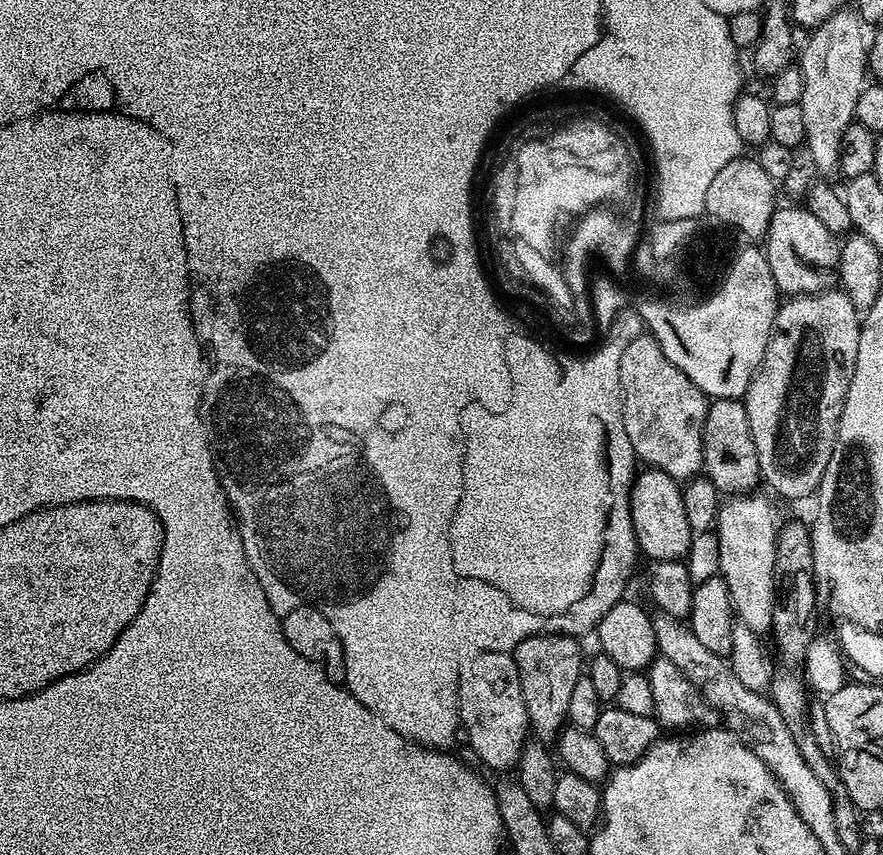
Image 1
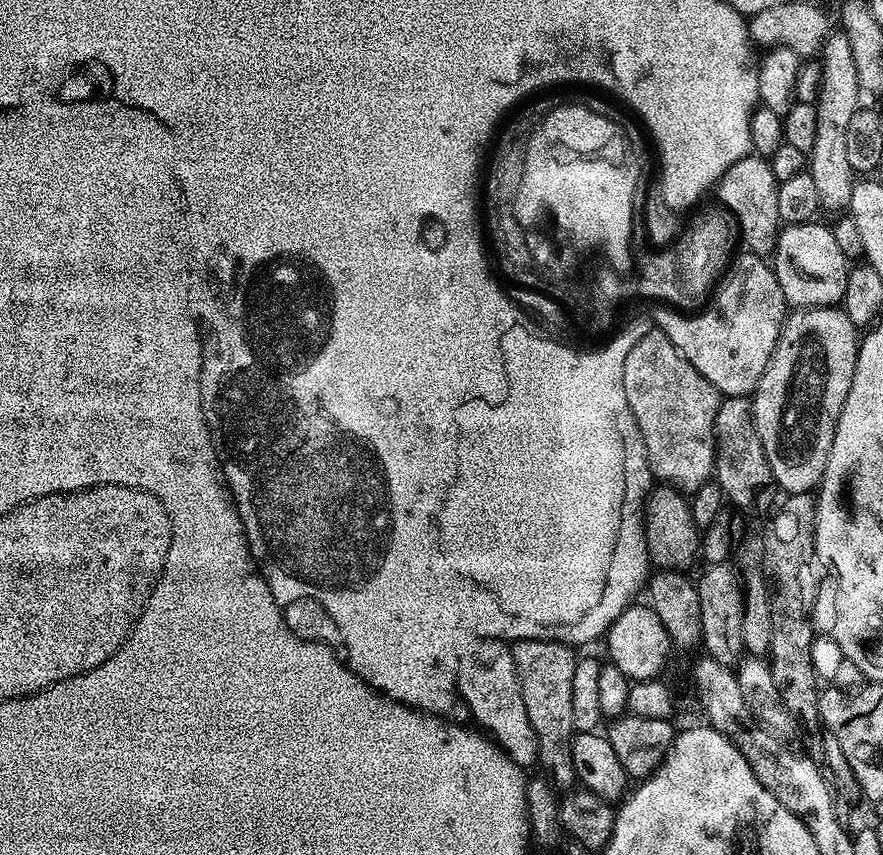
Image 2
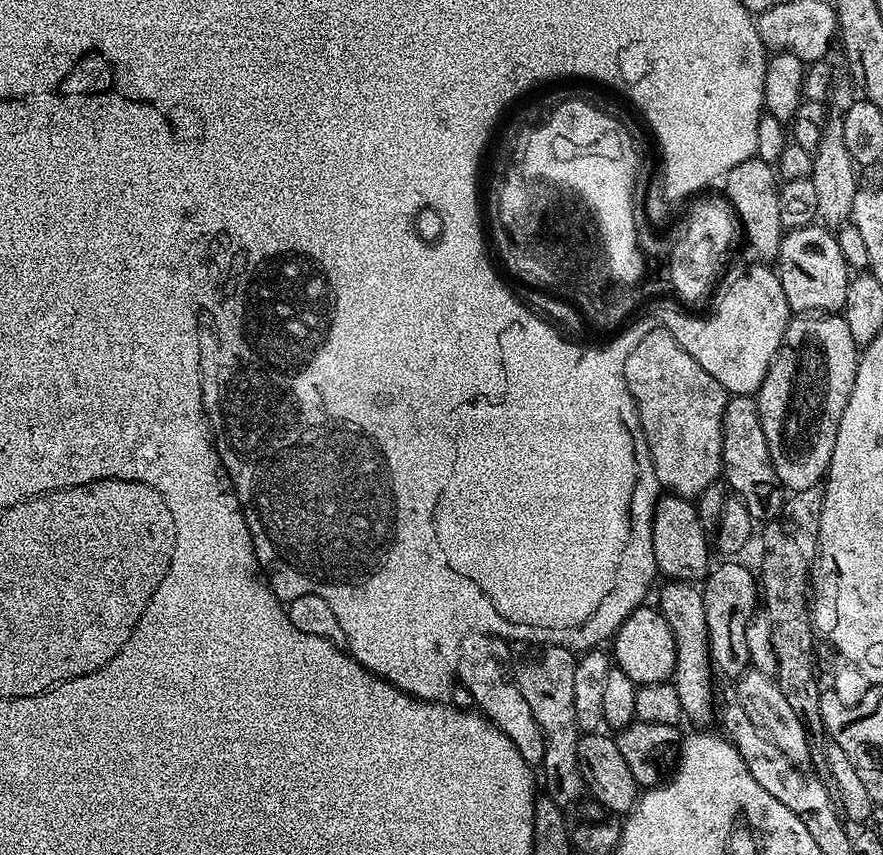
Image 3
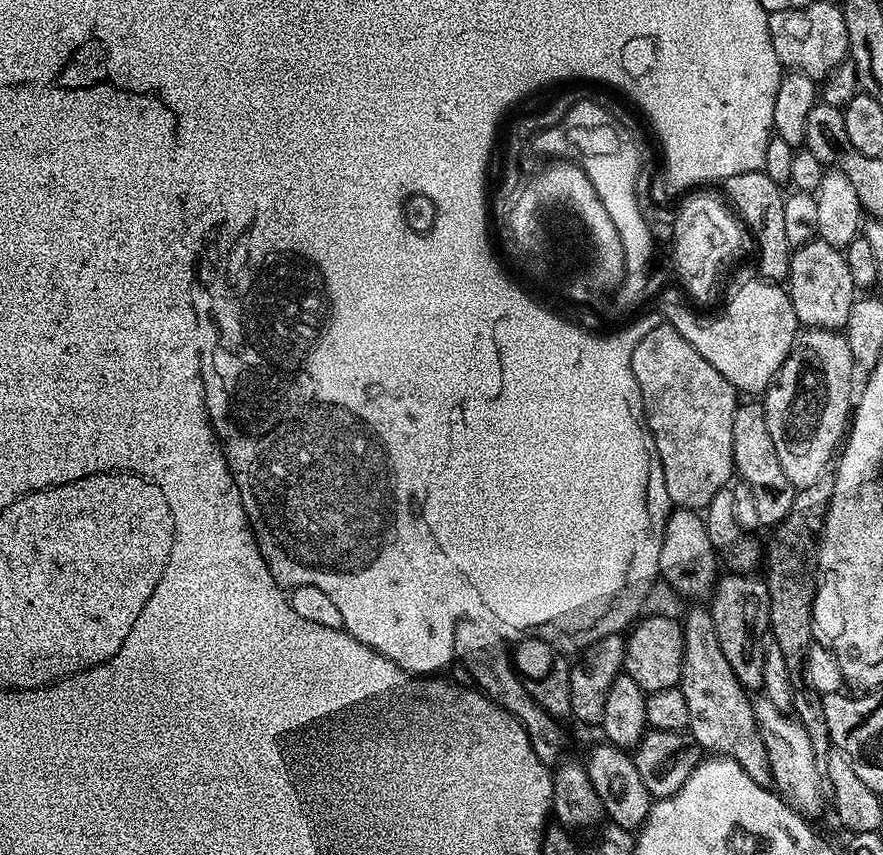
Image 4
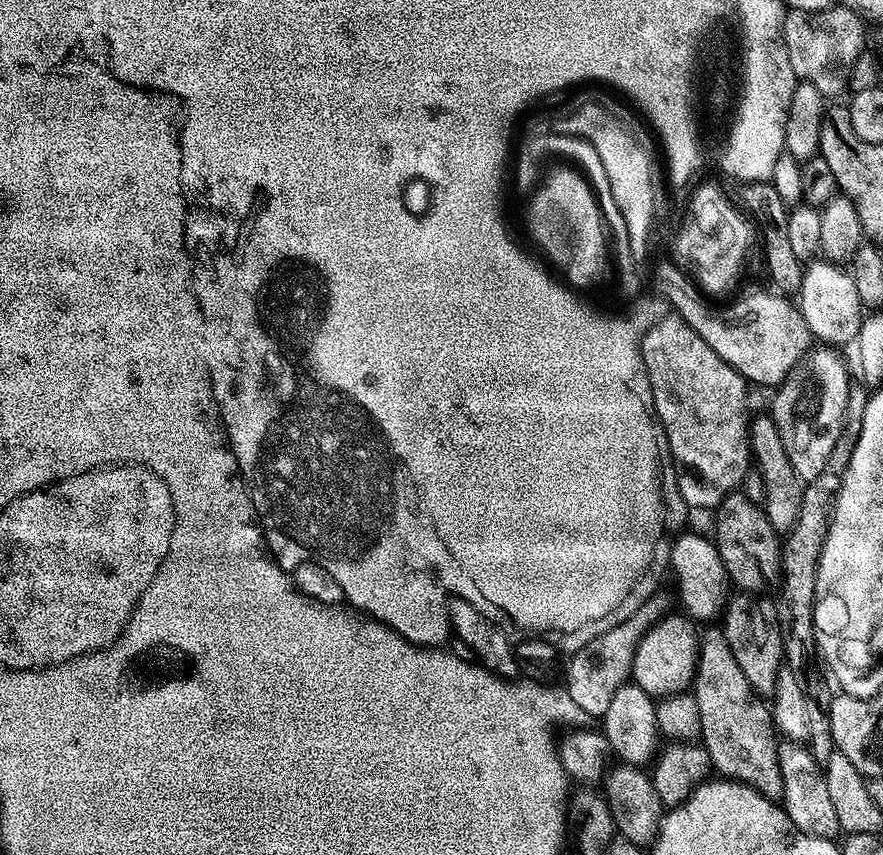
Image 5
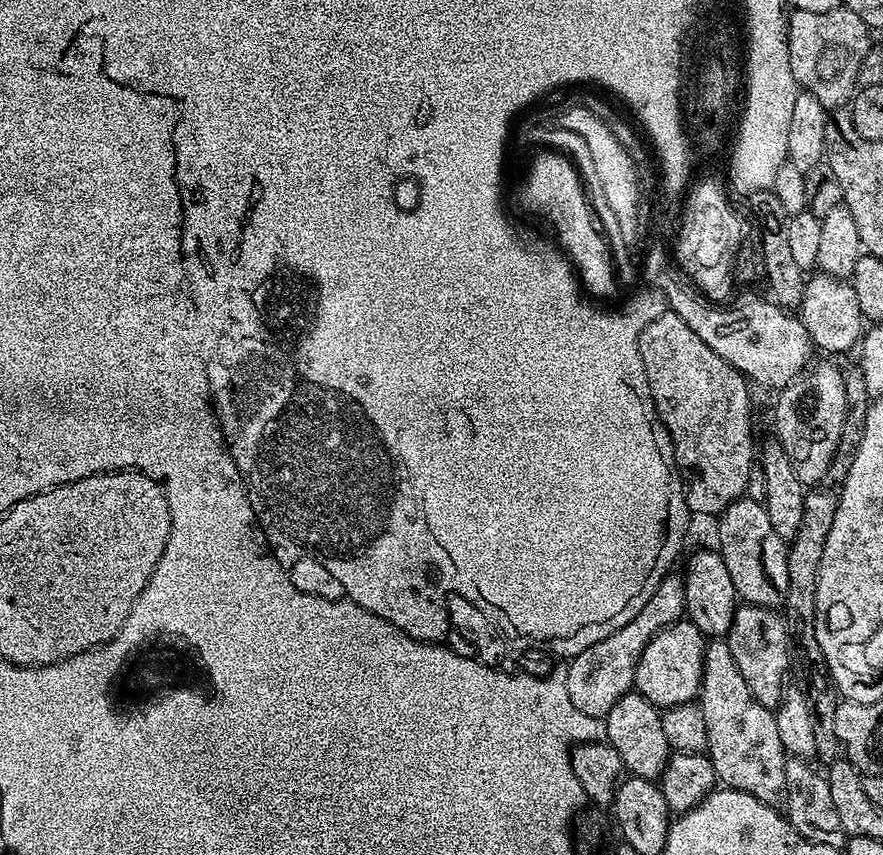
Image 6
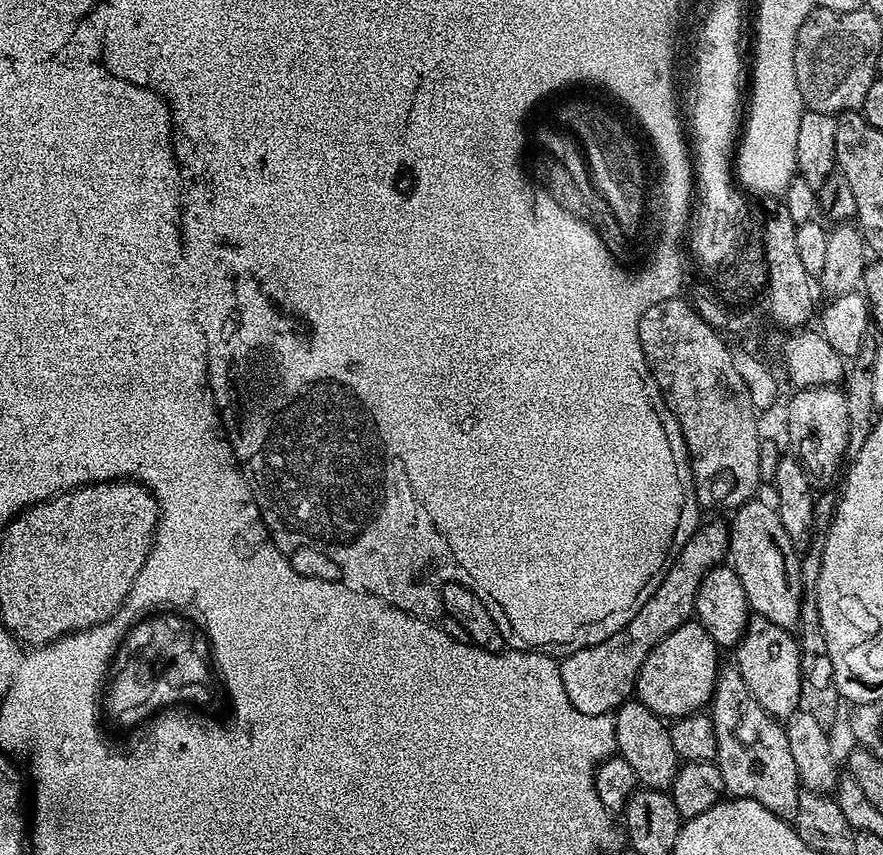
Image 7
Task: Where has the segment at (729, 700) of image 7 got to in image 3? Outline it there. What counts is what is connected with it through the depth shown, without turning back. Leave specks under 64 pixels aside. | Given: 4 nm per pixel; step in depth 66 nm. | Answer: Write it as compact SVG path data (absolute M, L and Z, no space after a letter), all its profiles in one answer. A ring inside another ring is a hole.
M668 580L660 588L660 613L670 622L670 634L674 634L676 665L670 682L678 690L685 717L696 724L713 723L712 688L708 685L708 671L713 671L712 655L708 649L708 630L706 628L706 602L704 593L695 583L687 580Z

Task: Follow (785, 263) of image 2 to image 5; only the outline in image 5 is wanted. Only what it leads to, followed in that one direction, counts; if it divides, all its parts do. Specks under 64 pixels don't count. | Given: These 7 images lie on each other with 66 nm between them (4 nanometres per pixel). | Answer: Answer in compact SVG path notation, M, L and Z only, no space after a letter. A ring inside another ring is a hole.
M825 258L809 261L803 269L796 300L811 335L817 341L838 348L842 348L844 344L855 343L861 330L864 305L855 289L851 273L845 267Z

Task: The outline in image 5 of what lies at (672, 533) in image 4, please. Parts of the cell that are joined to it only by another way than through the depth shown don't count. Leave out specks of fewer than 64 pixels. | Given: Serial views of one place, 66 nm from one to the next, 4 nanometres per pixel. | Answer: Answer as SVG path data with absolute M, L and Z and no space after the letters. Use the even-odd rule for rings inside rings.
M684 530L679 533L672 541L672 558L670 561L671 575L676 575L676 588L680 591L680 600L684 603L683 611L687 613L693 621L701 622L700 620L708 620L704 622L712 622L712 620L723 613L729 599L730 581L728 579L728 571L724 568L722 558L718 554L715 543L711 539L708 540L704 536L699 536L696 532L688 532Z

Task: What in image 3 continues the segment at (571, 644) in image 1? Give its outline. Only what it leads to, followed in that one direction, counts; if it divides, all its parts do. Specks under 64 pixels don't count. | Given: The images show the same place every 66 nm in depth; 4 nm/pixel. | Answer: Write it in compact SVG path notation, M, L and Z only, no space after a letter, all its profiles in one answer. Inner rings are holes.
M557 644L537 652L540 653L533 660L515 669L514 679L518 690L522 690L522 698L526 698L526 706L530 706L530 714L534 714L534 722L538 722L544 735L543 791L558 807L568 810L571 804L579 805L586 796L578 762L578 744L582 733L574 718L574 670L578 656L573 649Z

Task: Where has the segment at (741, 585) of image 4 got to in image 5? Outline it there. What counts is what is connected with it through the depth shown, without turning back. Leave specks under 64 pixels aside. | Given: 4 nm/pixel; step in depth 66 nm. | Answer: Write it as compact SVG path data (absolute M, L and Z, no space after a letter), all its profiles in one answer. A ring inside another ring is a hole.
M764 594L736 595L729 599L722 613L726 642L730 642L730 650L734 650L734 658L738 666L742 666L742 674L746 674L746 682L750 682L752 689L761 697L768 698L776 685L777 670L784 660L784 643L776 617L776 605Z

